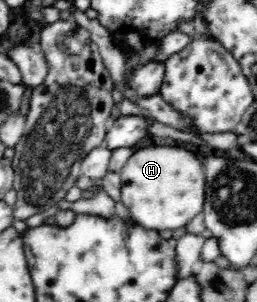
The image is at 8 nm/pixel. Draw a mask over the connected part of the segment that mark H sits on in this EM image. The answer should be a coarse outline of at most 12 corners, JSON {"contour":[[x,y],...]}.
{"contour":[[137,146],[121,201],[143,228],[173,231],[204,207],[196,153]]}

